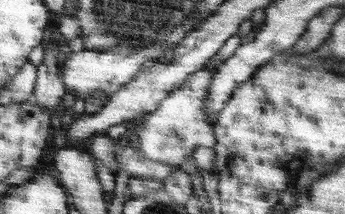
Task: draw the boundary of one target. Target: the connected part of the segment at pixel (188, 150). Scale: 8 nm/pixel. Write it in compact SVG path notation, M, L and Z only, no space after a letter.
M216 66L193 72L182 86L170 92L164 100L161 100L158 108L152 112L141 116L142 124L134 128L134 133L138 137L140 152L146 158L168 166L180 166L182 162L190 160L194 162L194 148L196 146L207 146L214 148L217 143L213 124L208 121L206 115L206 98L208 98L208 88L216 72Z

